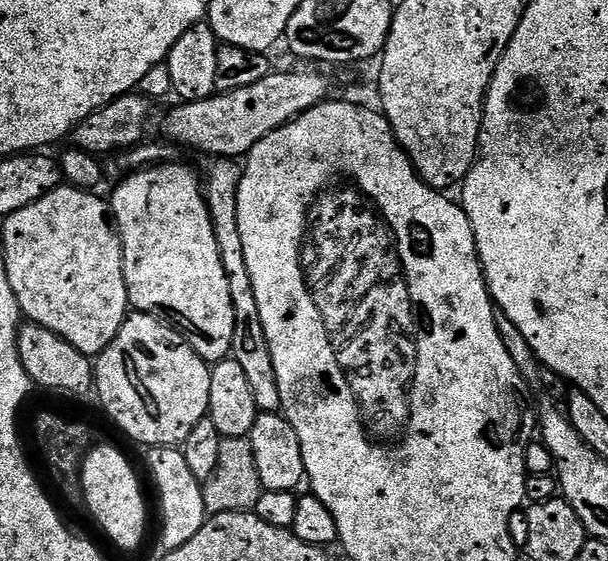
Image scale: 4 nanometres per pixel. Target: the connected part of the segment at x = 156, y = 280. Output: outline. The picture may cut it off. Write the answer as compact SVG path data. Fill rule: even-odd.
M163 161L157 165L142 168L141 171L135 171L127 174L121 180L122 183L114 191L114 196L109 196L108 206L112 212L113 222L116 224L116 230L122 241L122 268L124 269L124 281L128 289L131 308L135 312L144 315L154 315L158 319L165 319L171 327L178 328L192 349L196 349L198 356L211 365L218 363L221 359L227 358L232 349L232 329L234 328L234 310L232 309L232 293L228 289L228 277L222 264L222 254L218 248L218 238L214 232L214 221L210 218L210 205L204 194L204 183L190 167L185 167L182 163L175 161Z

